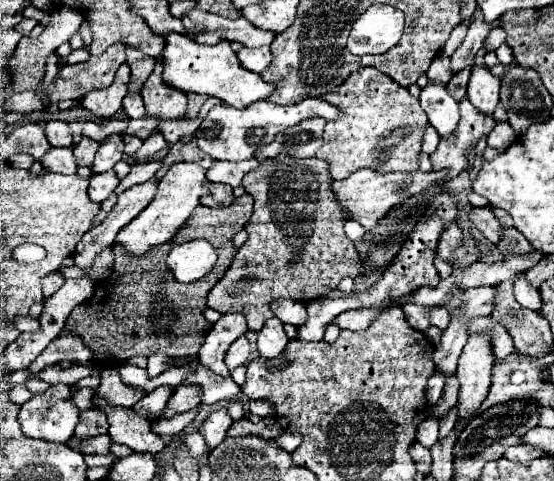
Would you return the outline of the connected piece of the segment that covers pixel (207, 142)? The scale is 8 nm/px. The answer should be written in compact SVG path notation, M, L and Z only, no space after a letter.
M303 99L299 103L293 105L275 105L269 101L257 101L251 103L249 107L243 109L235 109L231 105L215 105L209 115L201 121L199 129L195 131L195 139L201 147L201 151L205 151L207 155L211 155L217 161L245 161L251 159L257 151L257 147L265 147L265 143L271 143L273 137L297 123L301 123L303 119L309 117L323 117L327 121L337 119L337 115L341 115L341 111L337 111L337 107L321 101L321 99Z

